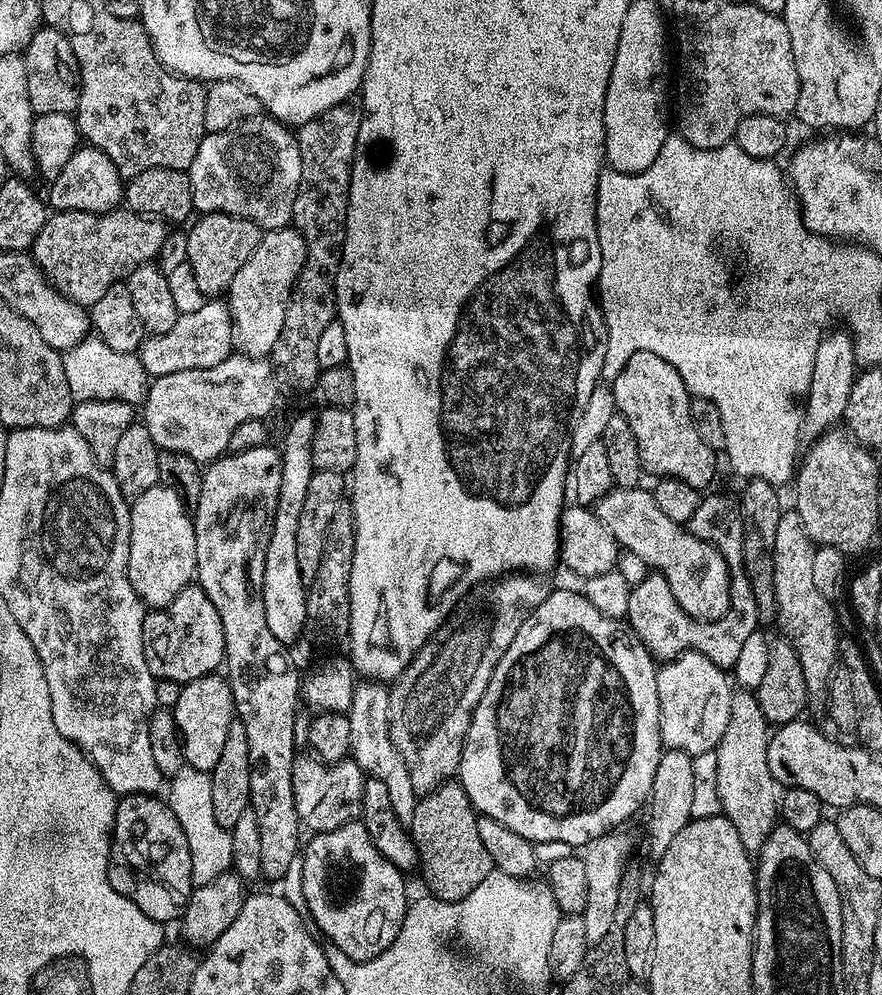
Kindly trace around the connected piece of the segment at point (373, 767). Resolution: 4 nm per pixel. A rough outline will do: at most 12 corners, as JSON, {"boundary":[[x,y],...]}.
{"boundary":[[355,685],[350,752],[386,786],[400,823],[412,823],[418,794],[390,738],[388,693]]}

